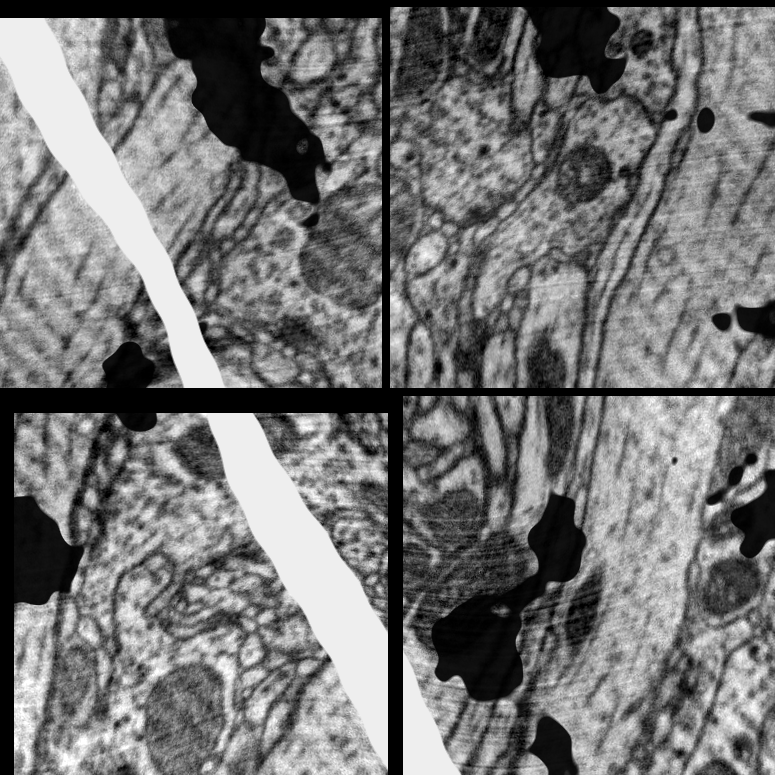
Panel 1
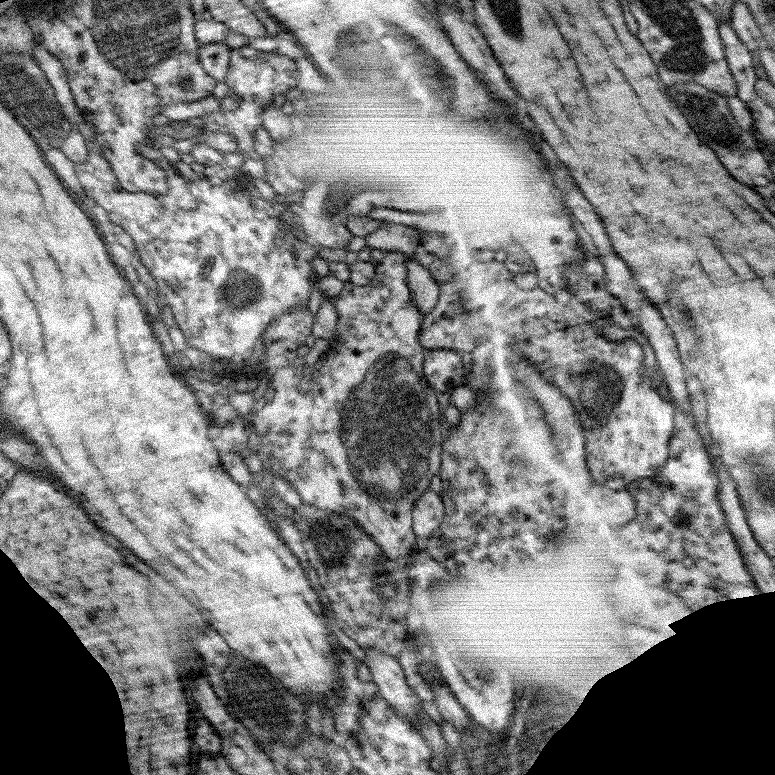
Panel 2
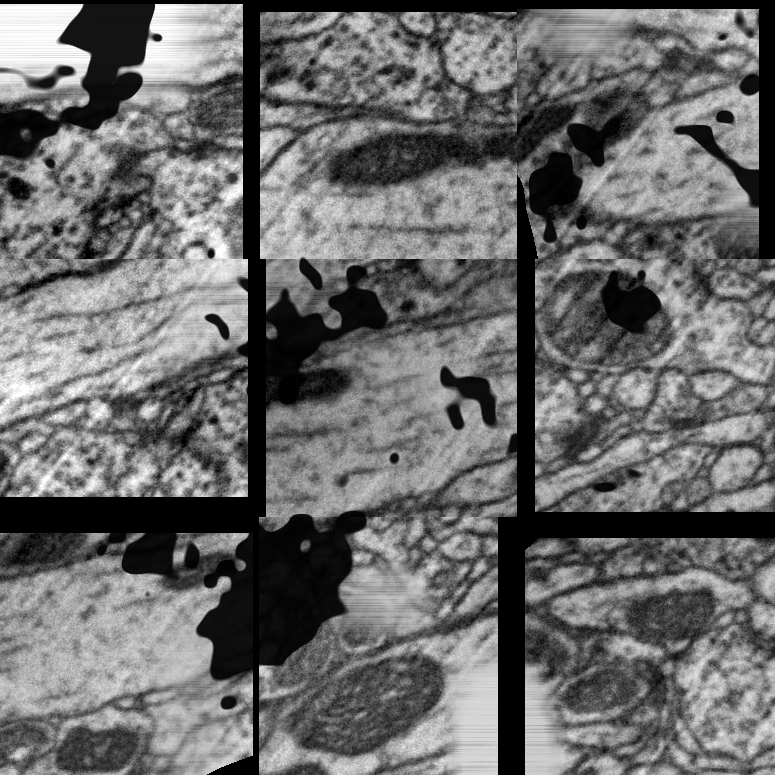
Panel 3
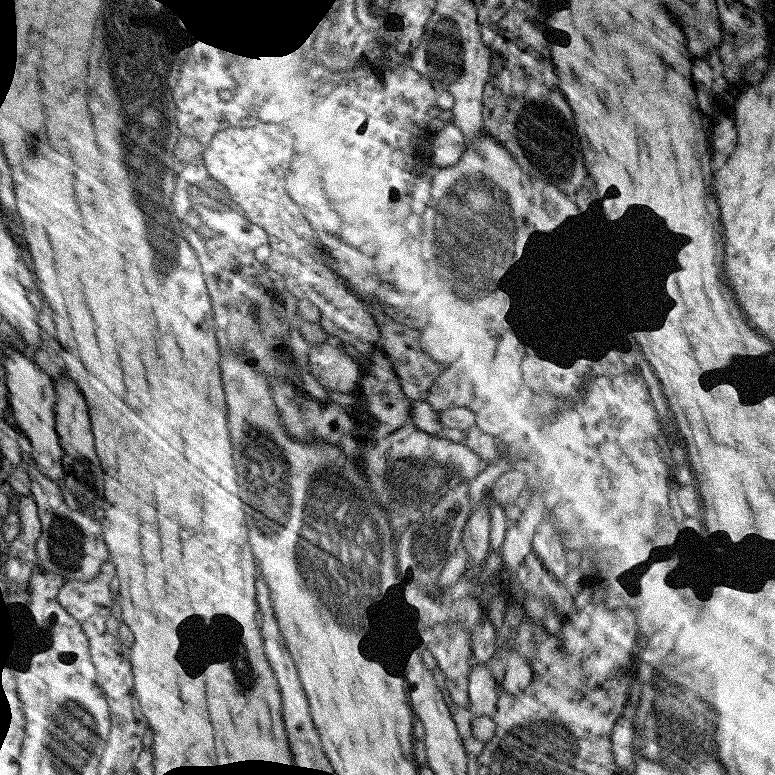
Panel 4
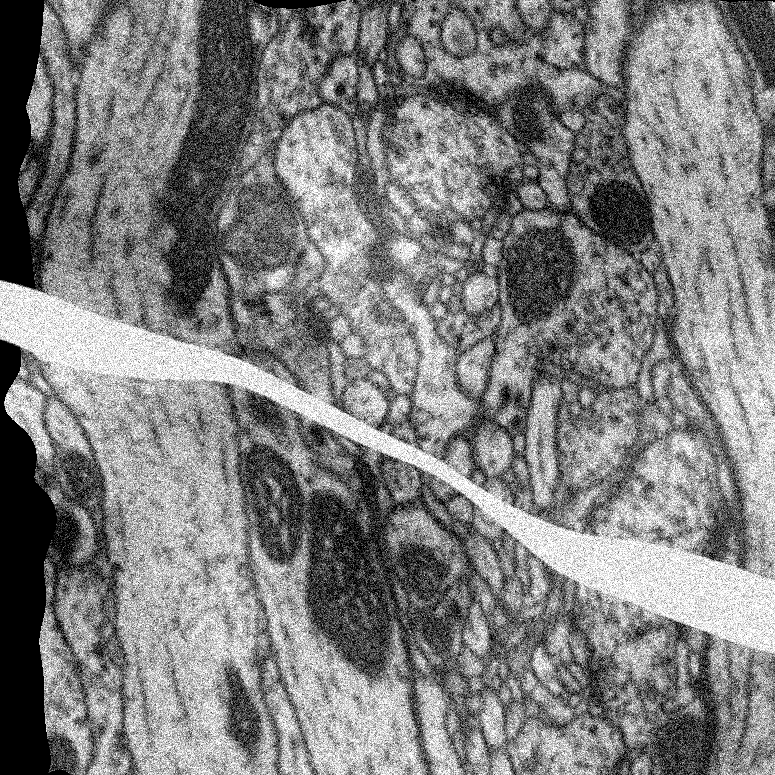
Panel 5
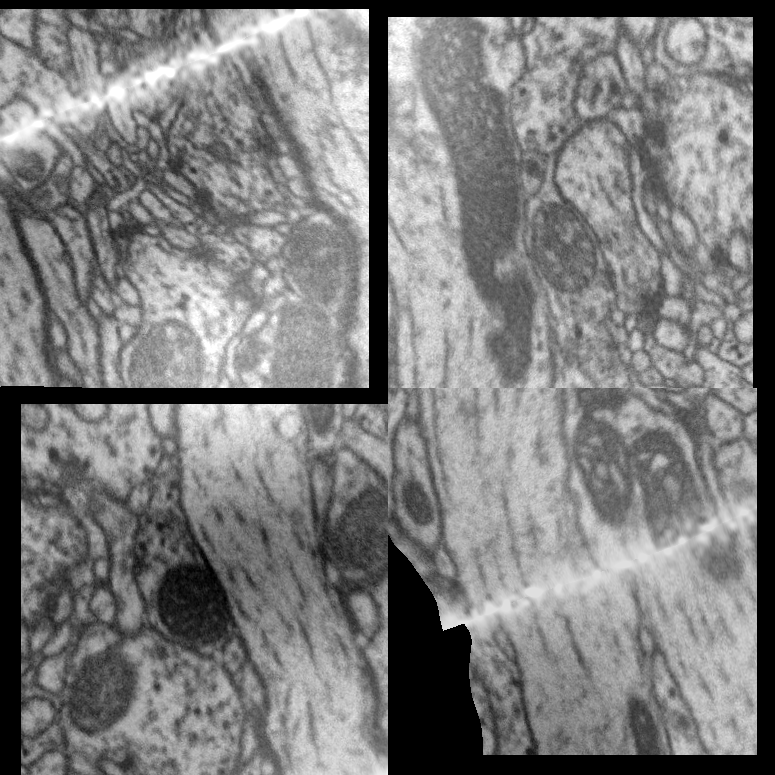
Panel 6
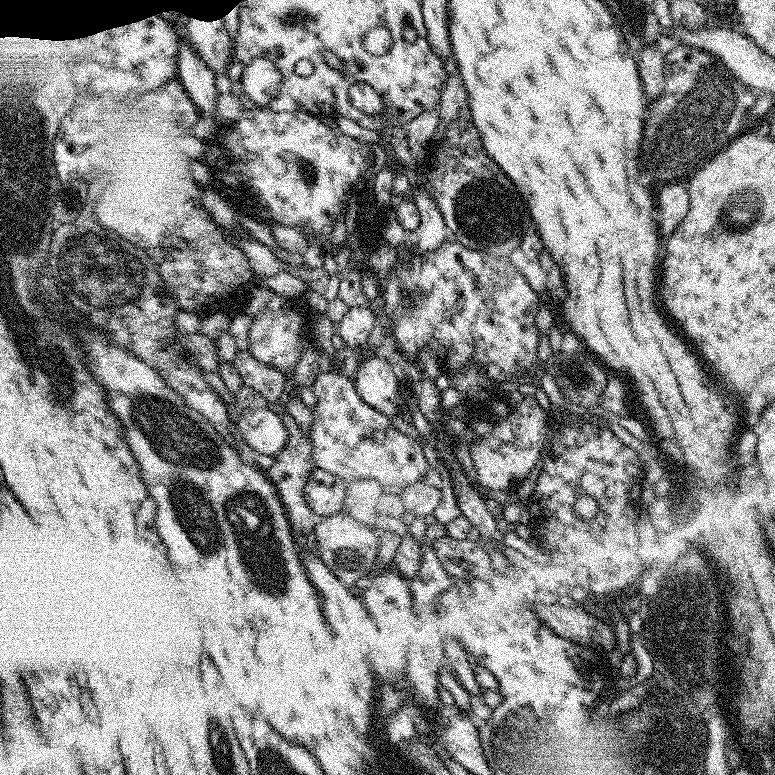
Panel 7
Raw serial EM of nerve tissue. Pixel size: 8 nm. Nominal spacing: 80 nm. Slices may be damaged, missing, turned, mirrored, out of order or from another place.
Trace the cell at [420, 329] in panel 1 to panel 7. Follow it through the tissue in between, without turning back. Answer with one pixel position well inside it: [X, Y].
[375, 382]

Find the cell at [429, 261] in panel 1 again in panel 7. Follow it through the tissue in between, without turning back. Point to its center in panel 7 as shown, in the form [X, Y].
[358, 325]

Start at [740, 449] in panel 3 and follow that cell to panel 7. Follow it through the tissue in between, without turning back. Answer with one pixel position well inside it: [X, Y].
[261, 430]

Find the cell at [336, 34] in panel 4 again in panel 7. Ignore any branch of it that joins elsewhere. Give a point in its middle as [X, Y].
[299, 5]

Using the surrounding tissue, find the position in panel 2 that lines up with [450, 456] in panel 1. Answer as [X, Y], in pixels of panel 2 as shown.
[407, 217]

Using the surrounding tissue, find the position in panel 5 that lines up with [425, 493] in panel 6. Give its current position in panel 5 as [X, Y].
[86, 468]

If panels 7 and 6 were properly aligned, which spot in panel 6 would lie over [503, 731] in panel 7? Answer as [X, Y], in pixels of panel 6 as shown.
[140, 351]

